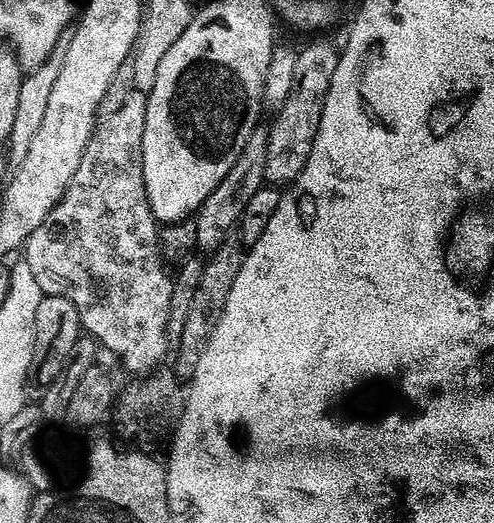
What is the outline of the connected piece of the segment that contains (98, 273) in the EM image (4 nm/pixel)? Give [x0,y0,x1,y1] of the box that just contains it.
[24,90,174,374]

